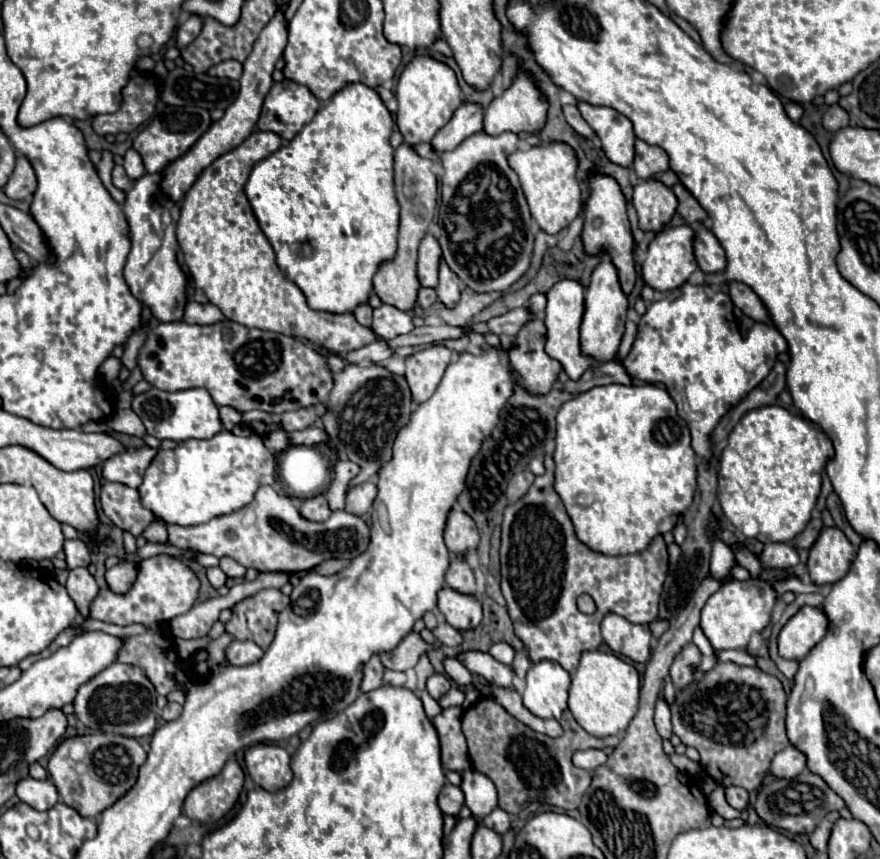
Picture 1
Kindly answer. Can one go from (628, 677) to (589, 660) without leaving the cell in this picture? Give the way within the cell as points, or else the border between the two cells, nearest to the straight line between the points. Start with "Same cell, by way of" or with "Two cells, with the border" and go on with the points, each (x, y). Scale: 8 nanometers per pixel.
Same cell, by way of (611, 661)

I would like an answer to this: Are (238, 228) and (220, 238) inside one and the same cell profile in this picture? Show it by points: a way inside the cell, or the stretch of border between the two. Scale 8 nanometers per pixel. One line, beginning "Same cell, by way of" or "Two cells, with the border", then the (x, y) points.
Same cell, by way of (233, 241)

